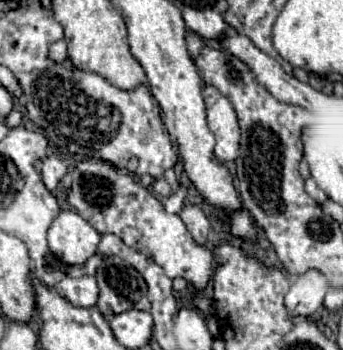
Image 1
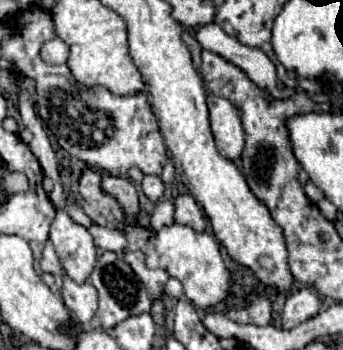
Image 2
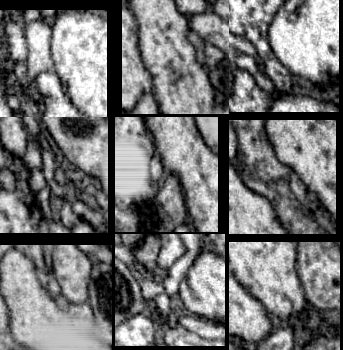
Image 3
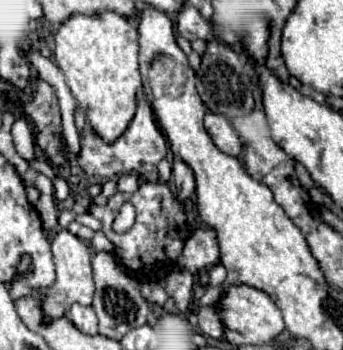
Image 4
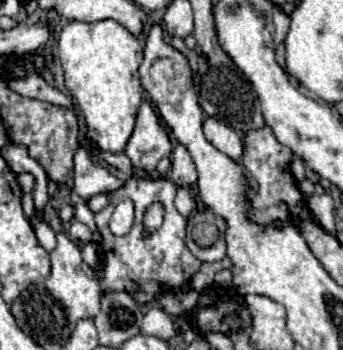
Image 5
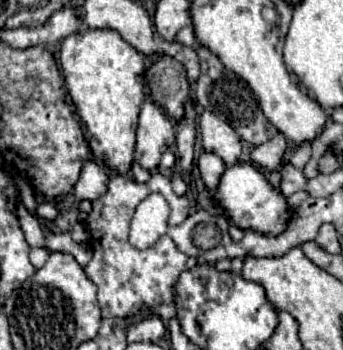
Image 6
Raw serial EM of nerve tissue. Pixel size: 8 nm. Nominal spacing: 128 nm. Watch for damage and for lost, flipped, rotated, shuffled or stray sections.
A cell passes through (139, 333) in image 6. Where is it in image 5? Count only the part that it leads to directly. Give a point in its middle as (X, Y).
(157, 323)

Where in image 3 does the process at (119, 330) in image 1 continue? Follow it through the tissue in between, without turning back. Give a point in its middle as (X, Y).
(135, 336)

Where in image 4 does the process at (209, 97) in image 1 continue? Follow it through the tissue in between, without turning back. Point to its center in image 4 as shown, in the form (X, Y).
(230, 142)

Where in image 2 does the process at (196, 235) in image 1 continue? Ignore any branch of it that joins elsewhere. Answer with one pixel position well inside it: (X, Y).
(188, 213)

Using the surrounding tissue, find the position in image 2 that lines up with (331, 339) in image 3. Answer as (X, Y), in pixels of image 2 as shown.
(335, 331)

